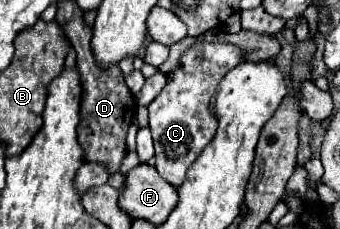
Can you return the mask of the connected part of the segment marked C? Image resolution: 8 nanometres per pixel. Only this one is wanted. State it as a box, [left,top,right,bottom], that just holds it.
[149,43,243,187]

